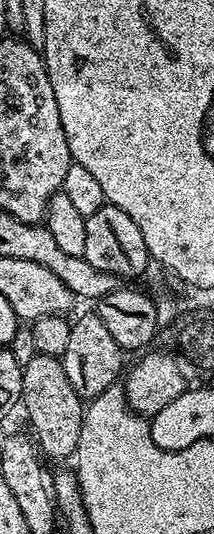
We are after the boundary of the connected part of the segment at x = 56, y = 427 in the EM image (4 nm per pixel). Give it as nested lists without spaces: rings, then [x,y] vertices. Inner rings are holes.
[[[38,352],[35,359],[31,359],[31,363],[23,366],[21,378],[21,405],[29,412],[29,421],[33,424],[31,431],[40,452],[46,458],[49,456],[57,461],[63,460],[64,457],[72,458],[77,451],[86,406],[83,404],[83,398],[76,393],[67,379],[62,358]]]

